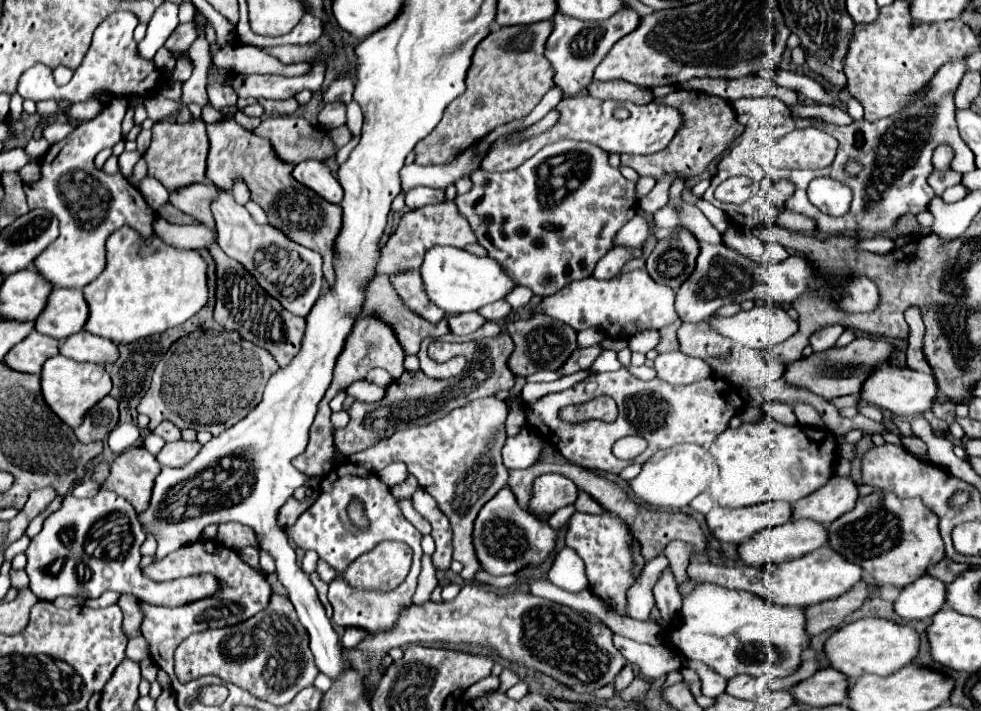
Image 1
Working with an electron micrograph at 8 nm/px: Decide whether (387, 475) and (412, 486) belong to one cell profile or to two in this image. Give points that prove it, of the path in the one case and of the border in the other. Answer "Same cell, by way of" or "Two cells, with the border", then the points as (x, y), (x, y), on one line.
Two cells, with the border (391, 488), (392, 486), (396, 486), (396, 484), (401, 484), (402, 482), (404, 482), (404, 480), (407, 478), (407, 473)

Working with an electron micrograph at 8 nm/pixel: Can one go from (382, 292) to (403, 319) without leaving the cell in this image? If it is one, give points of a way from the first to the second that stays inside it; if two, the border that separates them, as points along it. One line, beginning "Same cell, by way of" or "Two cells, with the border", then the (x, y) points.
Same cell, by way of (388, 308)

